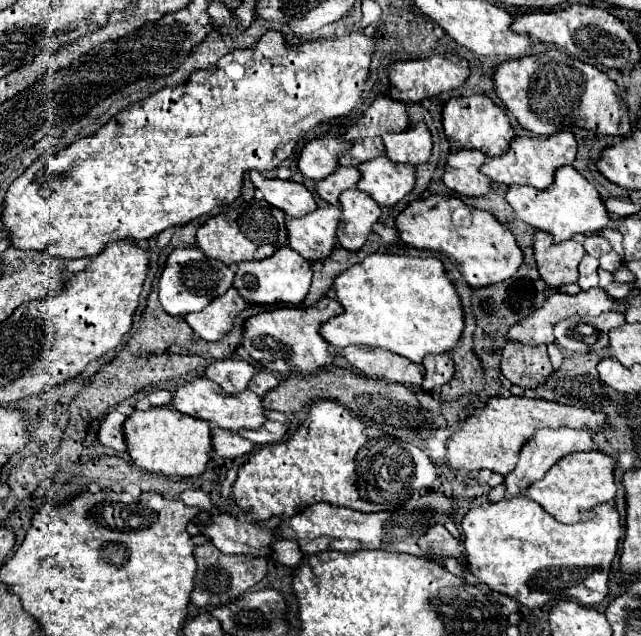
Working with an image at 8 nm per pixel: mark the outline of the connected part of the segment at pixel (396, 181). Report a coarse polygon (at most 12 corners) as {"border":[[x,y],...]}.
{"border":[[386,156],[362,162],[358,190],[394,206],[416,170]]}

